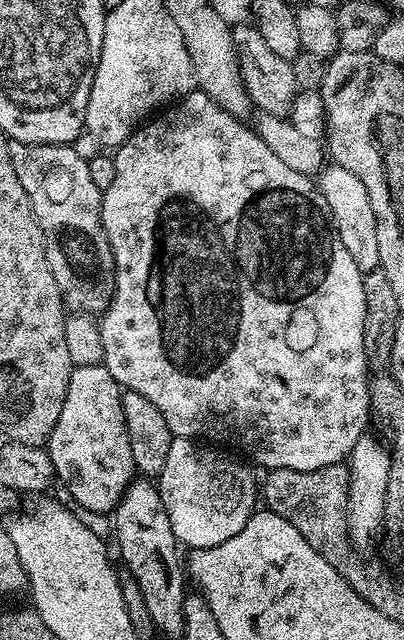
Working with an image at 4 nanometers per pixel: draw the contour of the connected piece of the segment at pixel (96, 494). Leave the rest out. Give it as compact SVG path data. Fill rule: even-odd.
M102 363L74 367L68 381L68 393L64 397L64 409L60 409L60 421L52 429L48 440L50 460L54 466L57 482L68 487L87 509L110 513L118 506L126 487L135 478L136 472L132 461L132 445L128 445L128 429L124 425L122 408L123 388L108 373Z

